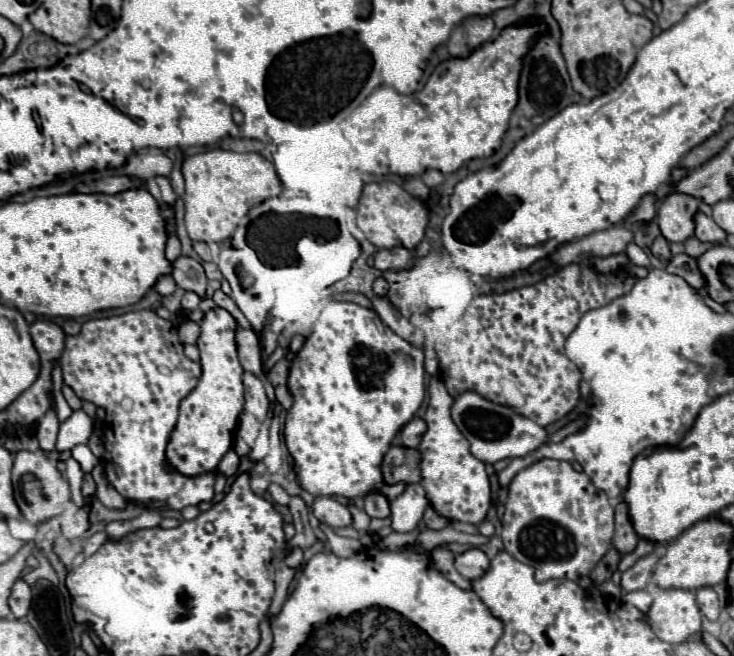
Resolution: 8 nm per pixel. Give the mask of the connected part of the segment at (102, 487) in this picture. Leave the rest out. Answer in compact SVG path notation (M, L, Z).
M100 463L96 465L96 469L92 469L92 477L96 481L96 497L110 509L122 509L126 501L120 499L116 489L112 489L112 485L108 485L108 479L104 477L104 467Z

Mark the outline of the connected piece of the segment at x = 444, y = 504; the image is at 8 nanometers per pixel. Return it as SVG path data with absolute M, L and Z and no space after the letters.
M432 377L428 385L430 405L424 415L428 423L428 431L424 433L418 449L422 453L422 485L428 491L428 499L434 511L446 519L456 519L464 523L478 525L484 521L490 509L490 482L484 469L484 463L470 453L468 439L456 429L456 423L450 417L452 397L446 391L440 377Z

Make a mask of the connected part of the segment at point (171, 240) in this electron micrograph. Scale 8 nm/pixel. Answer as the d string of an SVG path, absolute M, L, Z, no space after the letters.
M168 223L168 233L170 233L170 237L168 237L168 243L166 243L166 257L168 257L170 261L174 261L174 259L180 255L180 241L178 241L178 237L176 237L174 225L170 225L170 223Z

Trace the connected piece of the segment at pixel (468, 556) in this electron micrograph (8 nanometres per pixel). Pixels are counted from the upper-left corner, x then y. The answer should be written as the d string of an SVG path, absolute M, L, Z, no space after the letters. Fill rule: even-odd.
M476 547L464 551L456 557L456 569L470 581L482 577L484 571L488 569L488 565L490 565L490 559L486 557L484 551L480 551Z

